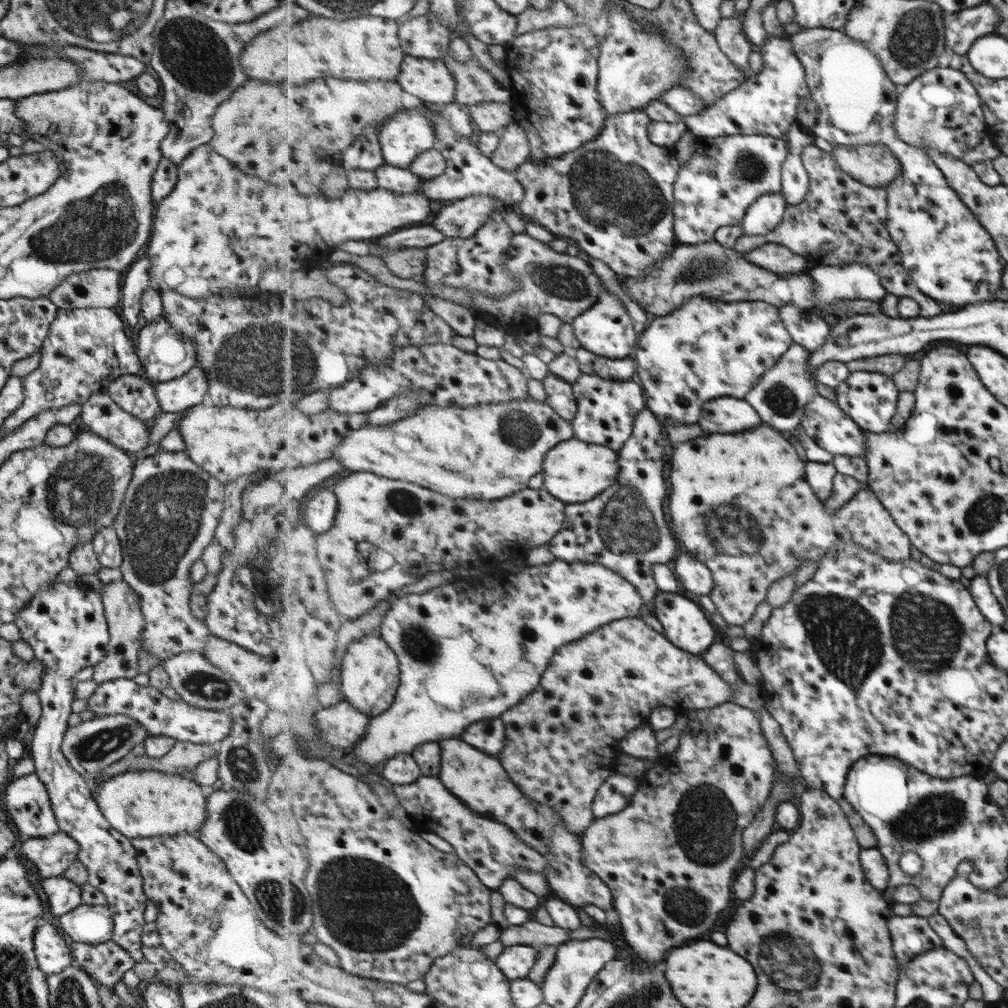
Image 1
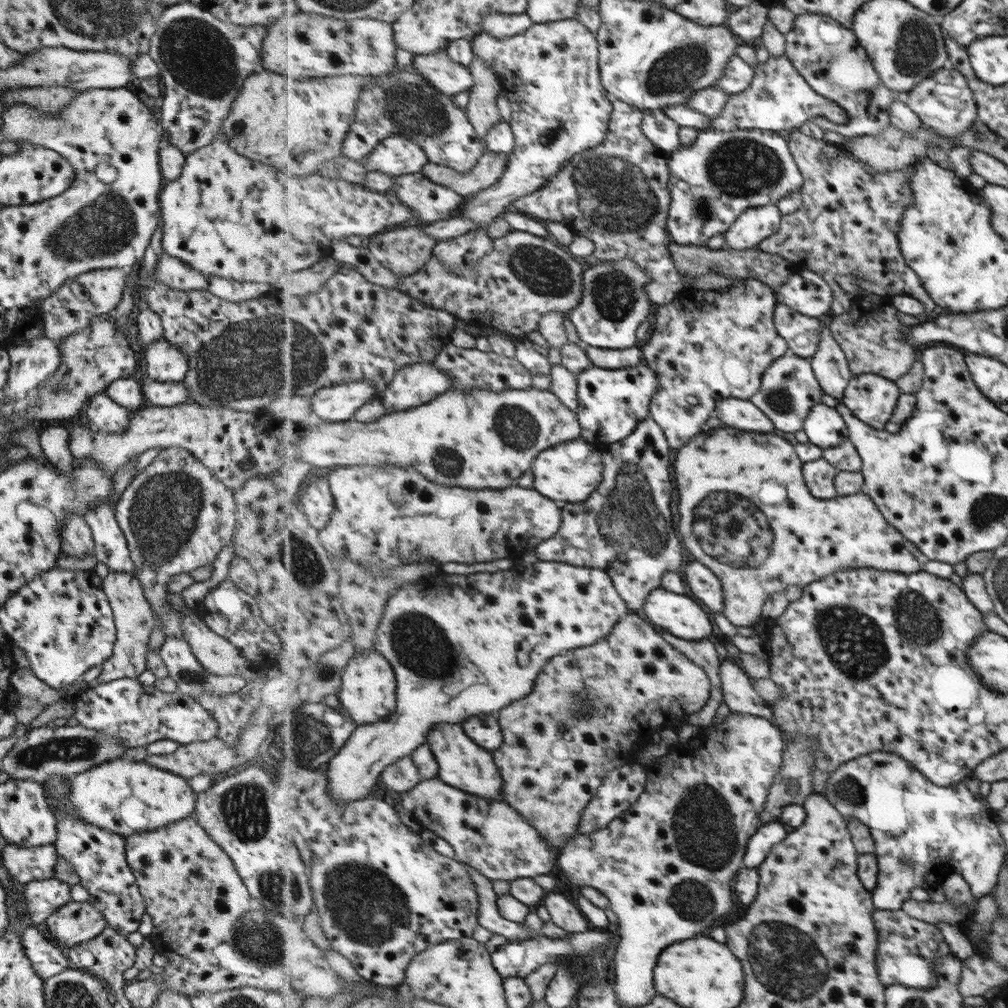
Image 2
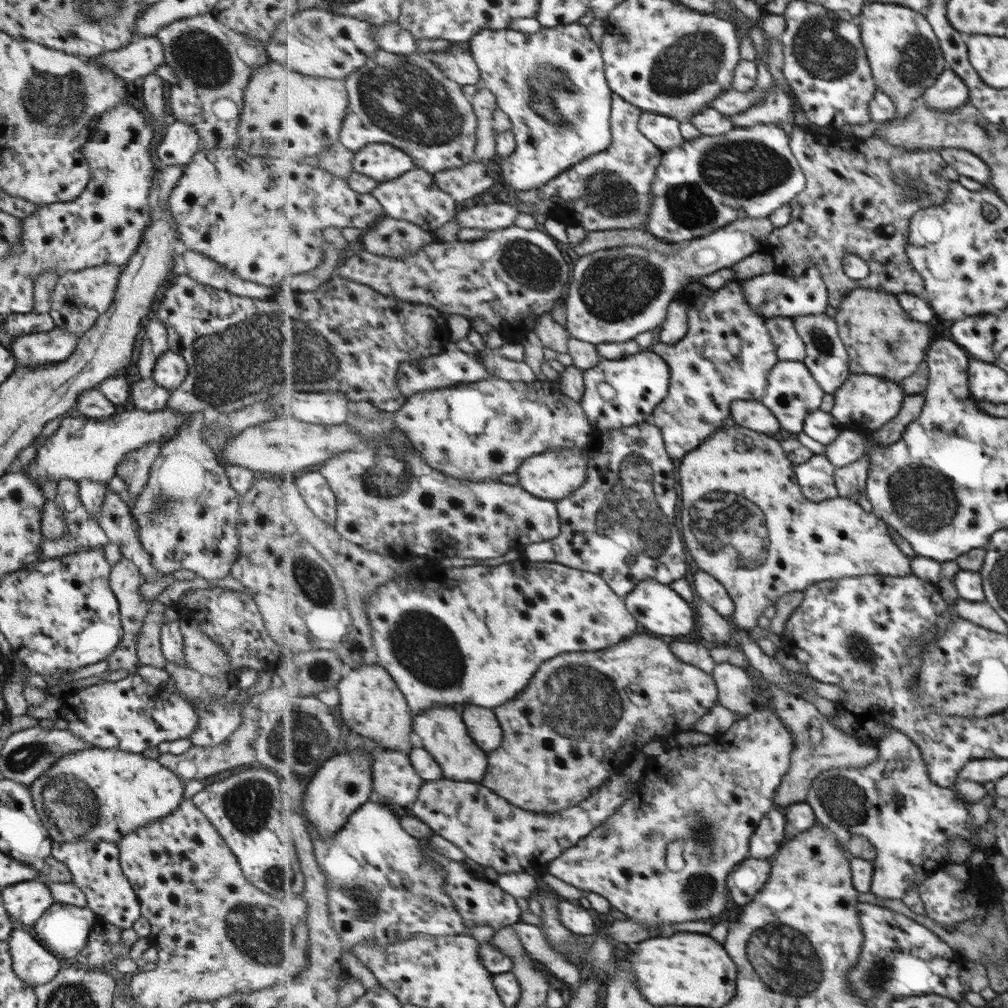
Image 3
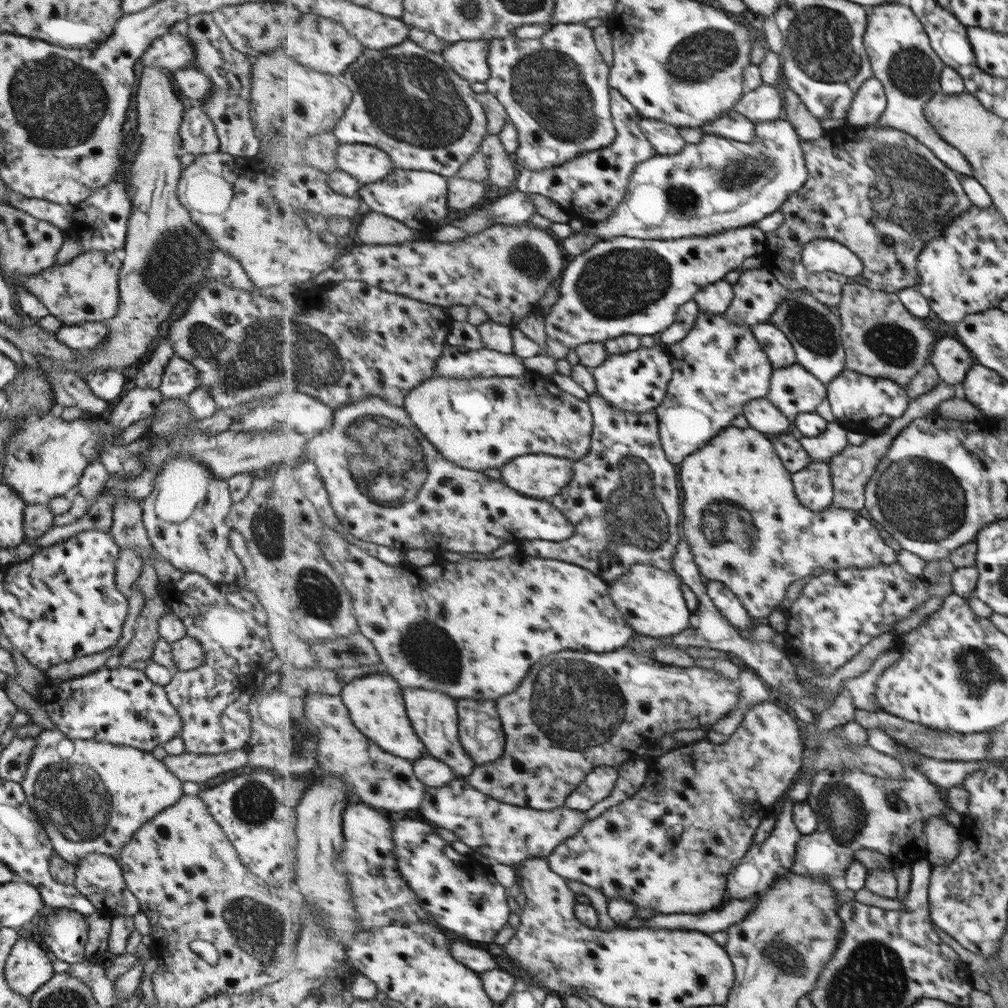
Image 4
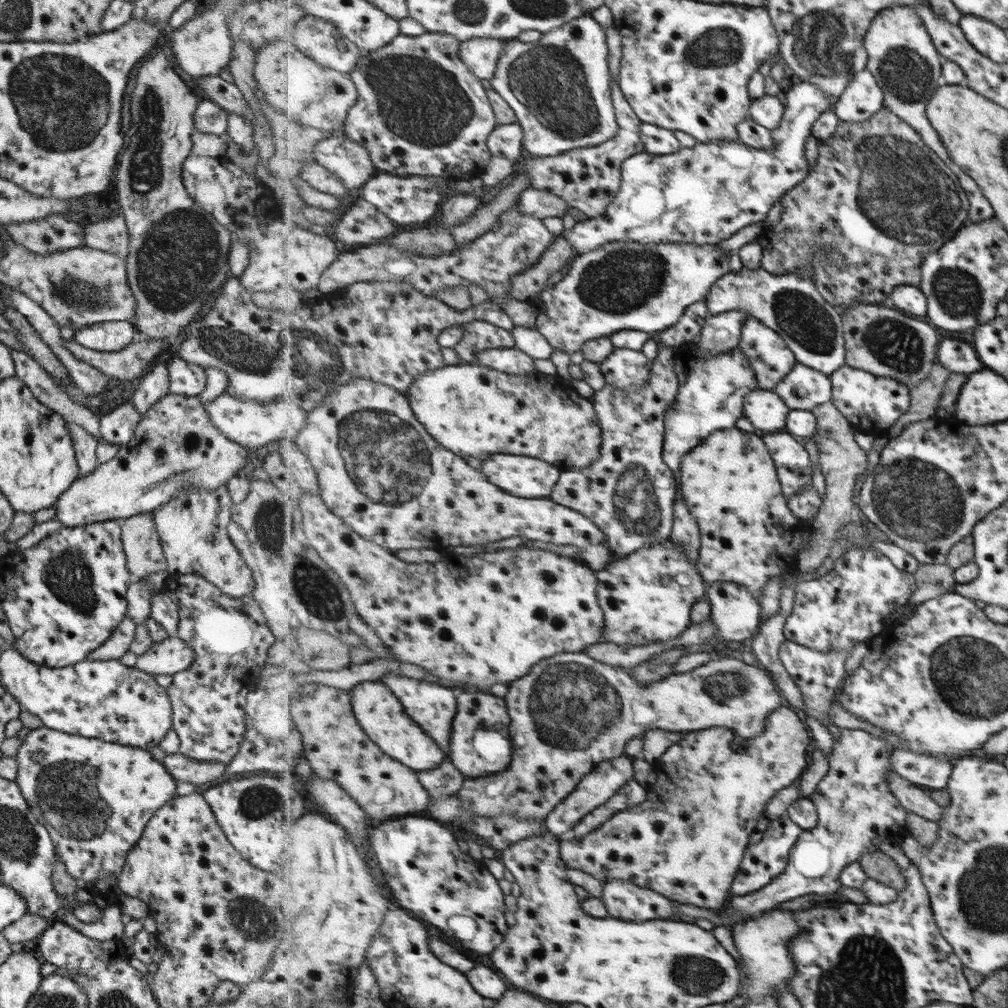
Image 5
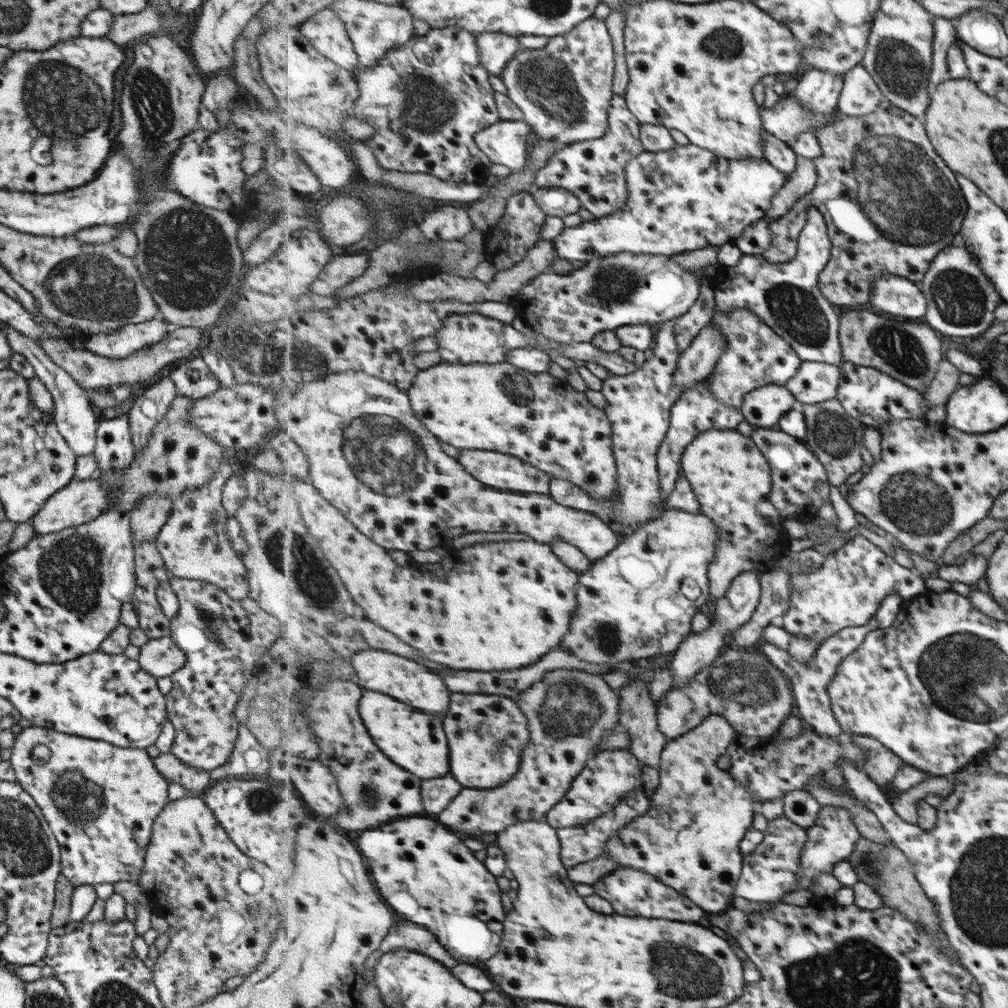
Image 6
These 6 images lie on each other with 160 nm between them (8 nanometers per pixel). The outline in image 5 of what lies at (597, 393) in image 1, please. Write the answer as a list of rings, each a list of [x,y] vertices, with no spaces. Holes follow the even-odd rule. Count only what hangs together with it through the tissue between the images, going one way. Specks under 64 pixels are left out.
[[[616,348],[613,354],[601,363],[601,371],[609,384],[618,386],[619,390],[640,390],[651,378],[653,360],[649,360],[642,351]]]

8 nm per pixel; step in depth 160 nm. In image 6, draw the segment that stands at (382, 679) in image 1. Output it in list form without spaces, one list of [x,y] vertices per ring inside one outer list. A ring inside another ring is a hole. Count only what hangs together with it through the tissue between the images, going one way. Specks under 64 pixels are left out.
[[[366,689],[360,702],[360,714],[379,748],[405,770],[422,779],[443,778],[451,773],[449,738],[443,716],[431,716],[381,691]]]

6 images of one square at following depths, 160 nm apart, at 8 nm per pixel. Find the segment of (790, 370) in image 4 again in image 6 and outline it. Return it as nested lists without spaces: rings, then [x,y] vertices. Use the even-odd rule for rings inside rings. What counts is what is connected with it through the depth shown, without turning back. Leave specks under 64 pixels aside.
[[[803,362],[798,374],[786,384],[800,406],[836,399],[840,392],[841,368],[819,362]]]

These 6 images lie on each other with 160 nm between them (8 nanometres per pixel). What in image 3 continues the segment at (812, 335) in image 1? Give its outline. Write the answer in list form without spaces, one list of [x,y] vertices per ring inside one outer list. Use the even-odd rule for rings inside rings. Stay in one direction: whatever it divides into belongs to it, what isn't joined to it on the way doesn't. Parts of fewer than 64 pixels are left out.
[[[773,317],[766,323],[780,361],[805,361],[807,346],[795,328],[794,317]]]

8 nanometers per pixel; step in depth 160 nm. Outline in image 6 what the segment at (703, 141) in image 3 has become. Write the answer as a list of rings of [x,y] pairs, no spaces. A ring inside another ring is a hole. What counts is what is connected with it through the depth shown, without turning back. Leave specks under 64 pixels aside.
[[[812,68],[799,81],[792,83],[790,94],[812,112],[831,114],[839,106],[844,78],[845,74]],[[691,142],[687,146],[677,145],[674,149],[663,152],[643,151],[627,163],[626,175],[630,191],[626,207],[600,219],[583,221],[576,227],[566,226],[553,240],[559,258],[589,262],[595,257],[622,252],[671,256],[701,250],[709,245],[721,247],[725,243],[735,242],[750,226],[765,218],[774,197],[789,180],[783,171],[766,158],[727,160]]]

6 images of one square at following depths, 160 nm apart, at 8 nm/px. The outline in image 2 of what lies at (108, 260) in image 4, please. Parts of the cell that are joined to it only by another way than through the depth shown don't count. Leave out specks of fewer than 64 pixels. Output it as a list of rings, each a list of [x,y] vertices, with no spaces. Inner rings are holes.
[[[110,268],[90,270],[78,277],[62,281],[57,289],[40,302],[44,318],[43,336],[59,342],[67,335],[77,334],[77,331],[87,328],[95,315],[111,312],[121,300],[126,277],[126,270]]]

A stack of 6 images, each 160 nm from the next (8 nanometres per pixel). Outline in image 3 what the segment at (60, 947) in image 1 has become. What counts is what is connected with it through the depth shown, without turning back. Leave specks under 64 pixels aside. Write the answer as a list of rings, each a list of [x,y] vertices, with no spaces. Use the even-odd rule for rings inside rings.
[[[13,929],[6,940],[14,973],[34,988],[49,982],[64,962],[49,953],[30,929]]]

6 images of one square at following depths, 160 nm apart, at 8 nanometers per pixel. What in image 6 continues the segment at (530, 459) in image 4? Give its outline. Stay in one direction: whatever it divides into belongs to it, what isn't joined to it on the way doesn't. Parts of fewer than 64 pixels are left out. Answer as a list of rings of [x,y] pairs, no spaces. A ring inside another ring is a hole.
[[[465,450],[461,456],[458,456],[457,460],[473,478],[487,483],[489,486],[515,493],[550,494],[550,486],[553,480],[551,476],[547,472],[527,464],[523,459],[510,454],[492,450]]]

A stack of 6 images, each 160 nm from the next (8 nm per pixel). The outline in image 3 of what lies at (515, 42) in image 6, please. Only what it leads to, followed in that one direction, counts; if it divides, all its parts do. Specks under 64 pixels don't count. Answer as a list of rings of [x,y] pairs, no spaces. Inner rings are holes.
[[[452,45],[447,50],[425,55],[438,65],[444,76],[461,86],[478,85],[483,80],[481,69],[470,48]]]

